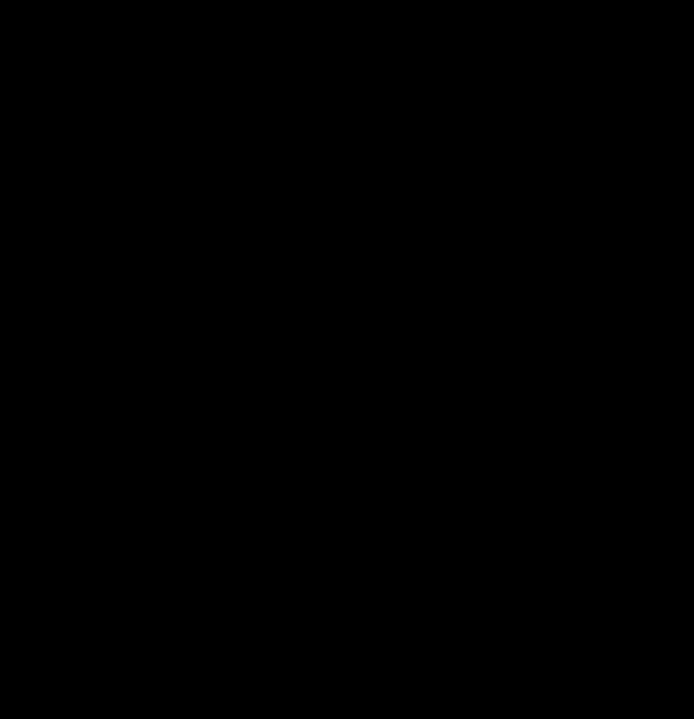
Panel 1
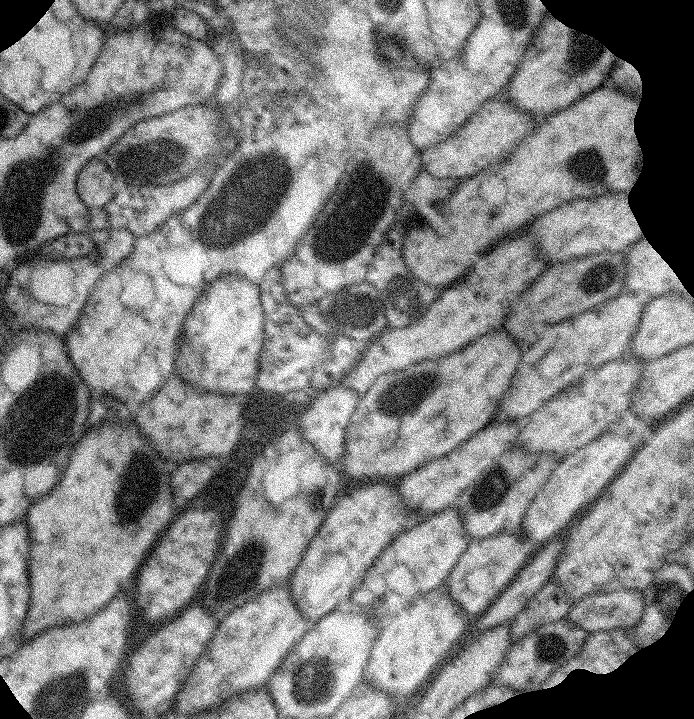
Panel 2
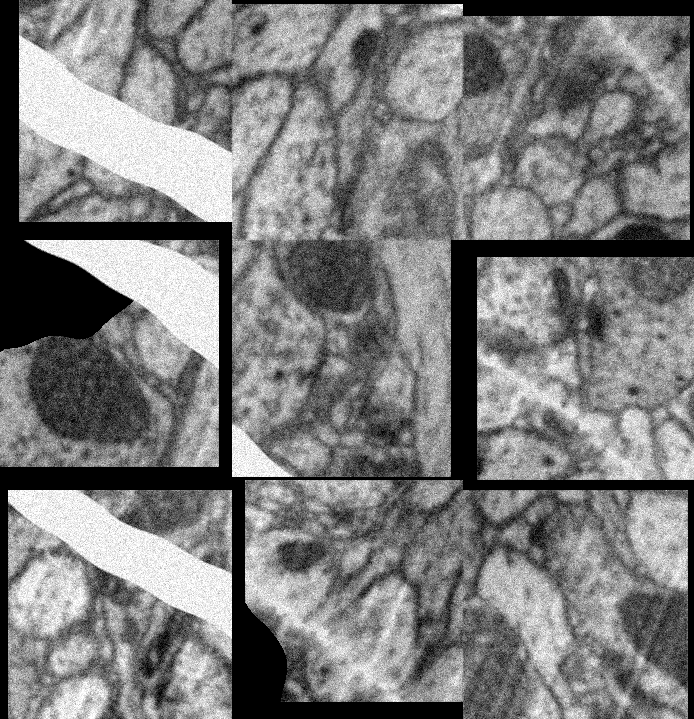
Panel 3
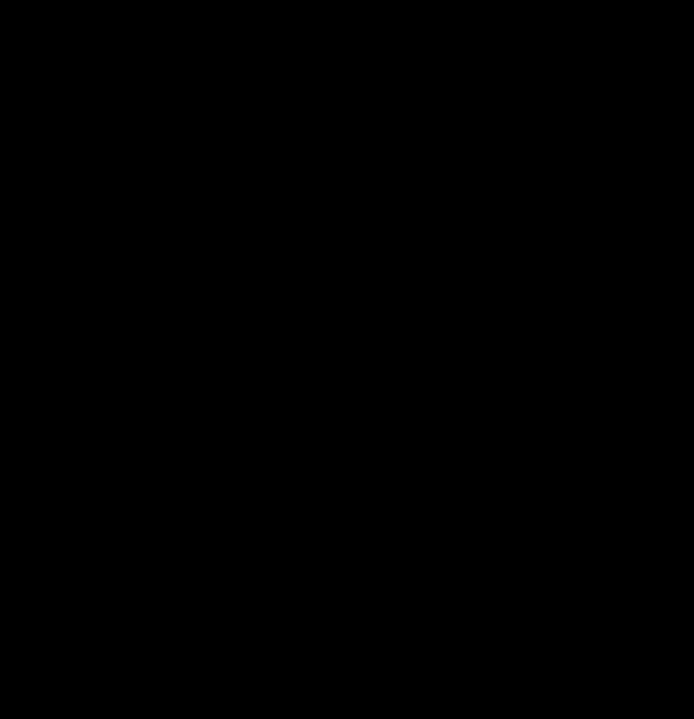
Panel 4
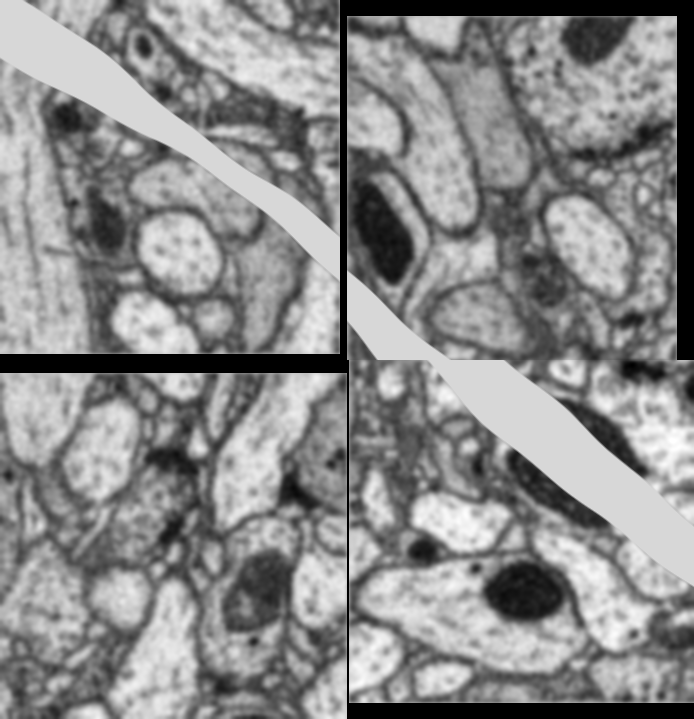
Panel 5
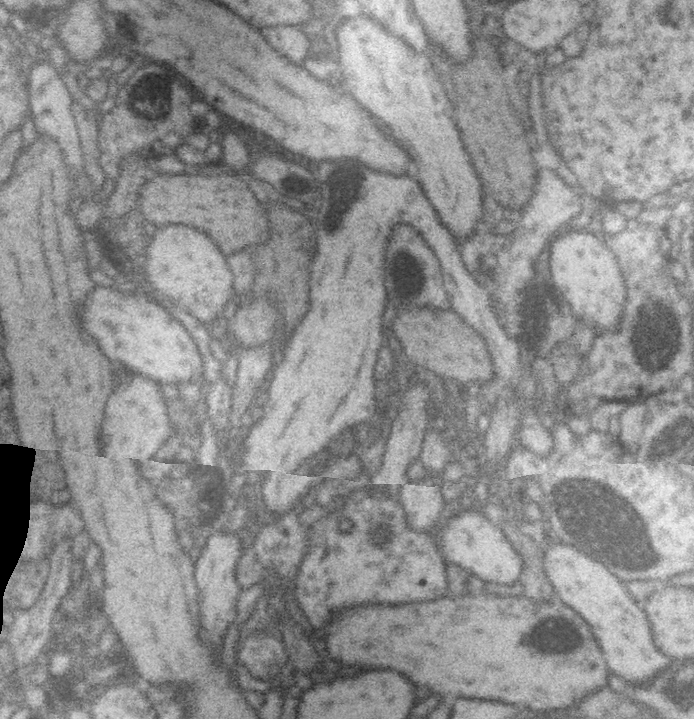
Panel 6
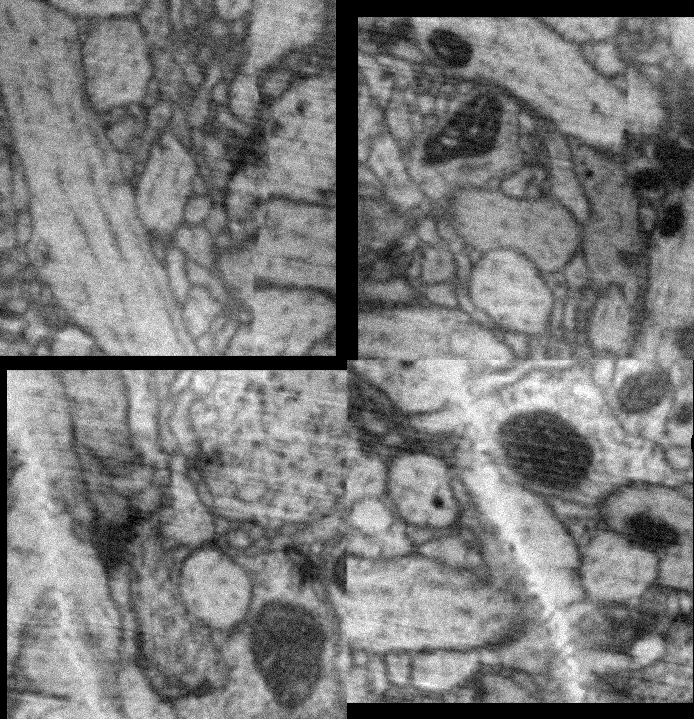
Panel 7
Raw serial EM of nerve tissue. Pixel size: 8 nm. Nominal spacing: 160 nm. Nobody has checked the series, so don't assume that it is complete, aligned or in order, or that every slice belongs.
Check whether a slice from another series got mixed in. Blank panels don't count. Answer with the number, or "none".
2

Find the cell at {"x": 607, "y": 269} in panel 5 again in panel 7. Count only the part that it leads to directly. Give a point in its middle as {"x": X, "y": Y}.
{"x": 213, "y": 586}

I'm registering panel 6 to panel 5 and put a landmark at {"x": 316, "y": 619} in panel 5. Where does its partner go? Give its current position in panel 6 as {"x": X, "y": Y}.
{"x": 351, "y": 630}

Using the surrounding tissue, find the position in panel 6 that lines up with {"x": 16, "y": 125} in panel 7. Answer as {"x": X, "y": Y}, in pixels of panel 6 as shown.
{"x": 73, "y": 477}

